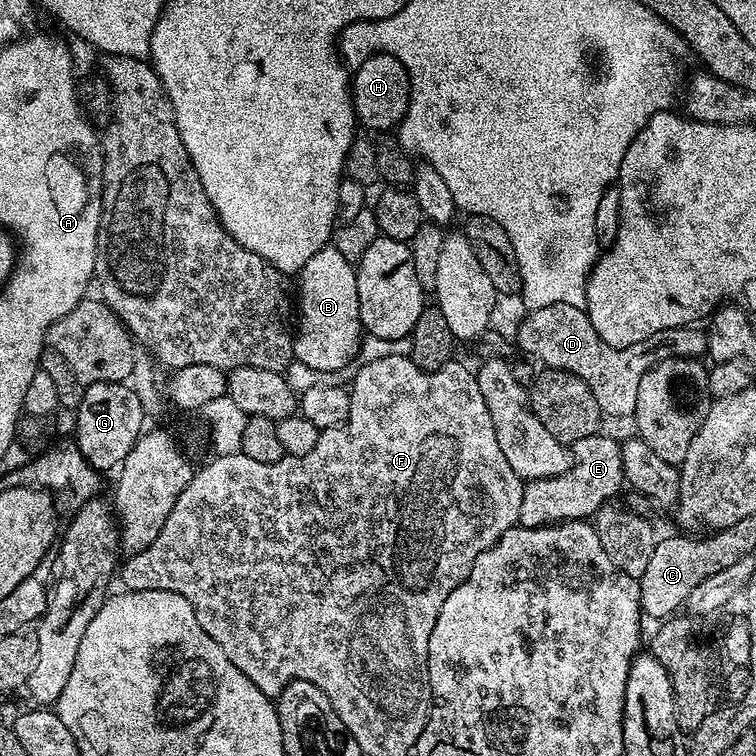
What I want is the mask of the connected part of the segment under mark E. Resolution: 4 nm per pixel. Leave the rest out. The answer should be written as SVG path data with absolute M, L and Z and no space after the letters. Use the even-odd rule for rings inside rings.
M599 432L590 438L579 439L573 444L573 466L566 473L550 479L536 479L525 483L517 520L521 527L540 528L553 523L563 523L565 520L589 519L595 515L601 505L609 503L615 497L613 495L625 483L624 471L622 470L621 443L605 434Z

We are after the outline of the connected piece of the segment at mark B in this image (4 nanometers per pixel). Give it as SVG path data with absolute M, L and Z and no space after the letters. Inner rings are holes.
M326 246L298 273L298 342L292 345L294 360L312 370L339 372L357 359L362 341L358 282L353 261L342 258L335 246Z

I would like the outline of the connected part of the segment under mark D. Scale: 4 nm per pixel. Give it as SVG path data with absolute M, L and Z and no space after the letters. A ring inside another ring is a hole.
M555 304L531 309L524 317L514 340L521 353L533 356L528 357L533 361L541 360L545 369L566 370L582 378L582 382L590 386L594 398L598 398L598 406L605 417L632 418L636 415L638 388L651 368L661 360L671 360L673 356L680 356L683 360L695 360L707 353L707 335L698 329L696 326L671 328L654 334L651 340L643 344L615 348L606 346L606 342L598 338L598 330L594 330L584 308Z

